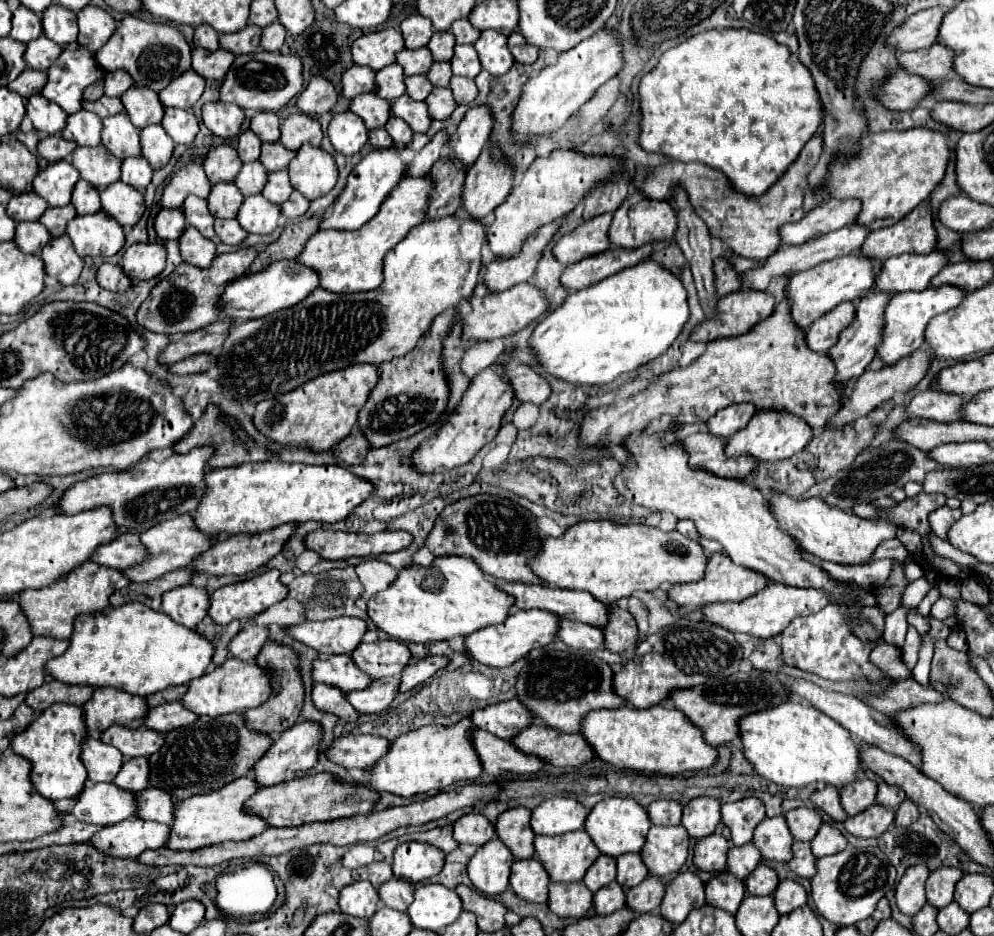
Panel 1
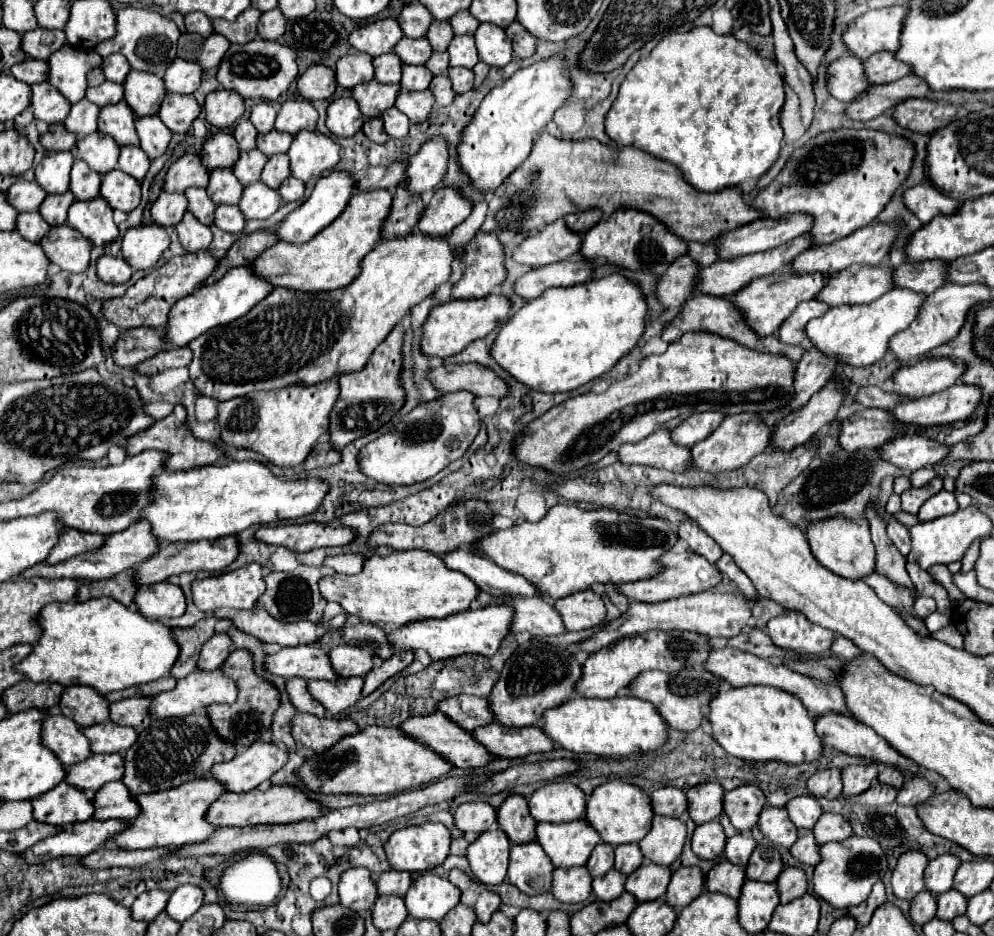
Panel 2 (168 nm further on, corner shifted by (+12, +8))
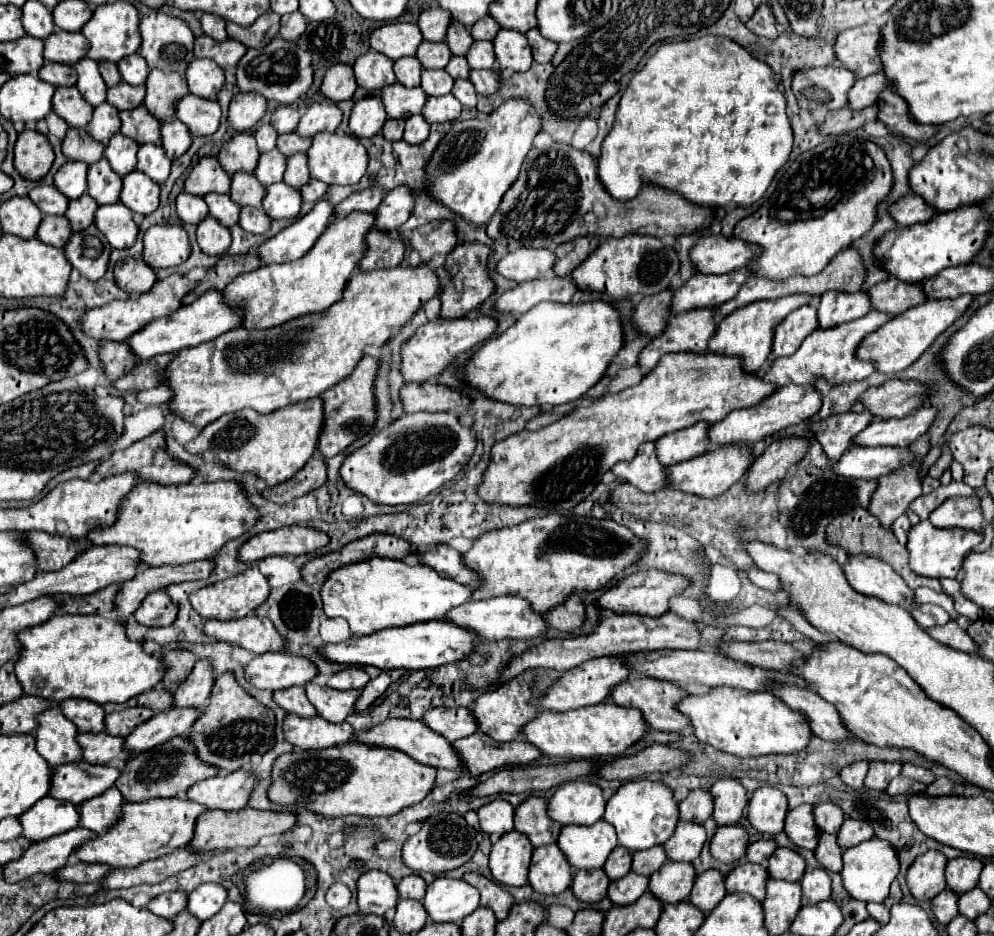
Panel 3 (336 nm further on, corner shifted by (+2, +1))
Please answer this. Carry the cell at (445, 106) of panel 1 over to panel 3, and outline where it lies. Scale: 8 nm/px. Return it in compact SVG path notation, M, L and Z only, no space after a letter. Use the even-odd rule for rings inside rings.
M456 80L452 94L454 94L466 108L474 108L474 106L476 106L478 94L476 94L476 88L474 88L474 84L472 84L470 80Z

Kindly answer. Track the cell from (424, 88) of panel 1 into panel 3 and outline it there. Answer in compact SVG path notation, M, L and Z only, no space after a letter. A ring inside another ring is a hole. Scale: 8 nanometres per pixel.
M424 70L420 86L428 96L444 96L452 92L454 78L446 70Z

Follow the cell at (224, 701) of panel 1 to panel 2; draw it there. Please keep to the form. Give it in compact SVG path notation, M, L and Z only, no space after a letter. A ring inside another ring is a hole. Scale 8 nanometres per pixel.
M196 669L184 679L178 679L176 687L172 691L160 693L158 697L152 699L152 715L154 719L164 719L164 717L180 717L180 715L190 715L202 707L208 707L212 703L234 703L238 697L238 685L232 677L224 675L222 669L216 671L202 671Z

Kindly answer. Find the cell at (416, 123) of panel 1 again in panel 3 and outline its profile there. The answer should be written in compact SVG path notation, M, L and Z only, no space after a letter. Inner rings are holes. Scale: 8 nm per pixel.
M444 94L444 96L436 96L436 98L428 98L422 116L434 124L434 122L448 122L448 120L456 120L462 114L460 110L460 102L452 96L452 94Z

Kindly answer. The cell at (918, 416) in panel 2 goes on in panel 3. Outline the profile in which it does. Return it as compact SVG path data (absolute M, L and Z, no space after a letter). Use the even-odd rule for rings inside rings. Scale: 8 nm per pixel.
M920 408L918 412L906 418L890 418L890 420L872 420L862 432L858 432L852 440L856 446L900 446L906 448L918 436L922 436L934 422L936 408Z

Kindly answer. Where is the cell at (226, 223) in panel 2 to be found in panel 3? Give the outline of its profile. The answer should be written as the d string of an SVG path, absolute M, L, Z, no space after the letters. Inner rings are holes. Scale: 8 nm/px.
M246 206L246 208L242 208L238 224L250 234L264 234L270 230L272 220L264 208L248 208Z

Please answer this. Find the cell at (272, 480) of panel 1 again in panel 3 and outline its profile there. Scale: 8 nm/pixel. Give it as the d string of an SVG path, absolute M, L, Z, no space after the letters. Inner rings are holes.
M138 482L126 494L118 506L118 516L112 526L94 528L86 536L92 546L122 544L140 550L140 564L188 564L214 556L230 538L242 536L258 520L258 510L248 502L244 490L236 482L188 482L178 486L150 486L150 482Z

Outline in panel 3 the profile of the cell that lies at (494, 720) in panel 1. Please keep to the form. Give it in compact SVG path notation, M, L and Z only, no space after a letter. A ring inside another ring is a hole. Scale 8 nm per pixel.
M432 708L422 716L422 722L436 734L444 736L448 742L466 738L478 730L476 720L468 708Z

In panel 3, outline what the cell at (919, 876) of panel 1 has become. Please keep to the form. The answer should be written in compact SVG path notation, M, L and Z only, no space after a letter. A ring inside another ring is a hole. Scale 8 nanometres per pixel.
M928 850L926 854L918 856L908 874L906 882L912 892L912 896L920 900L932 900L946 888L946 878L944 878L944 868L946 868L946 856L938 850Z

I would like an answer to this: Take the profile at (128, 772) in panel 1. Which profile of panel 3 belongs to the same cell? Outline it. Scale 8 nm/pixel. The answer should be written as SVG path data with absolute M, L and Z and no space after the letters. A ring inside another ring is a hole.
M86 762L62 764L52 768L50 776L50 796L70 802L74 806L82 804L86 798L94 798L104 794L104 790L112 788L120 770L114 766L98 766Z

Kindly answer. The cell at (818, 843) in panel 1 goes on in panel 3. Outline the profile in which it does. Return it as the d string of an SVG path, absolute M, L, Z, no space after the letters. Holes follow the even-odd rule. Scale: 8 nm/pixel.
M846 818L840 832L838 832L838 844L842 848L852 848L864 840L870 840L874 836L874 830L864 820L852 820Z

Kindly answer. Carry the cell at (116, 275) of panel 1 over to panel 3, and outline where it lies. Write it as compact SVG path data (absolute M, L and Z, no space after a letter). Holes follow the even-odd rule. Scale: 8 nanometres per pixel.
M124 258L114 268L116 284L128 294L144 294L156 282L156 272L142 258Z

